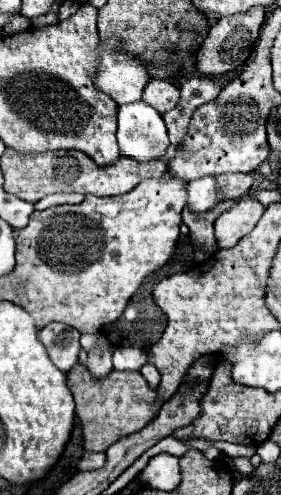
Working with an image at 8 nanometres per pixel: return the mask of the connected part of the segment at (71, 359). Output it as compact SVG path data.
M52 322L38 332L38 340L46 346L50 360L62 372L68 372L78 362L80 352L78 338L80 338L78 330L68 328L66 324L60 322Z

